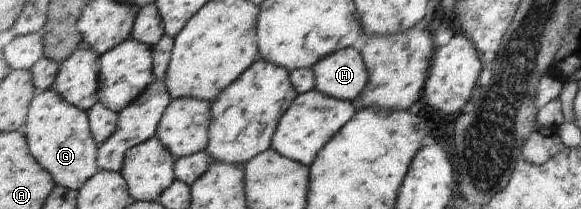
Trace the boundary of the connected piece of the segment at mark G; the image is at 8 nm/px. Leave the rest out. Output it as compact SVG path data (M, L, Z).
M55 89L39 91L35 95L29 107L28 119L19 132L24 133L28 140L30 152L52 173L57 185L80 191L81 187L100 171L100 164L98 163L98 148L100 146L93 138L88 111L69 104Z

